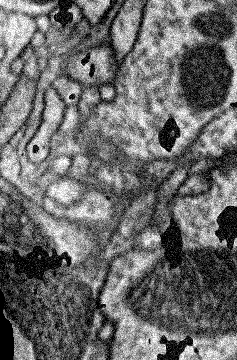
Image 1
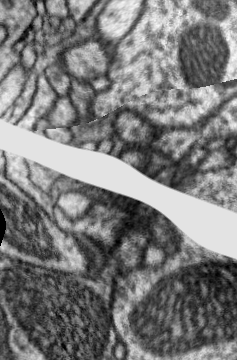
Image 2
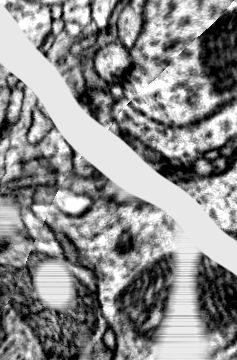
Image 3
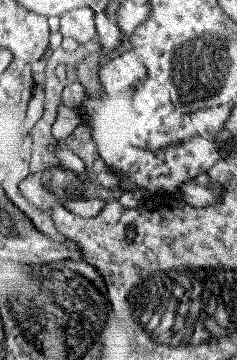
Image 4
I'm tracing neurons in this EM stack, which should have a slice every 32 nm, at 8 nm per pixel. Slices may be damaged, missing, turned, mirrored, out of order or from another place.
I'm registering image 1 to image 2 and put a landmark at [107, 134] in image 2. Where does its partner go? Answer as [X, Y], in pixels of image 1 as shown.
[81, 149]

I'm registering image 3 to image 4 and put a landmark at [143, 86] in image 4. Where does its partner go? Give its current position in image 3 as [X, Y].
[133, 77]

